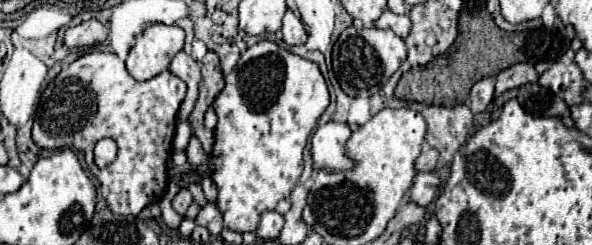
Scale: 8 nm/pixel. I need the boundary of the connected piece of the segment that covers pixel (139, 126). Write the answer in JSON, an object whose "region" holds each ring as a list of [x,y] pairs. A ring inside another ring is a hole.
{"region":[[[89,52],[81,58],[77,58],[73,64],[69,64],[43,92],[41,104],[35,116],[33,124],[33,140],[41,148],[77,148],[85,154],[87,166],[91,174],[101,182],[105,198],[109,202],[109,208],[115,214],[123,216],[137,216],[145,206],[159,200],[159,196],[165,192],[167,186],[167,158],[173,148],[173,134],[175,134],[175,118],[177,108],[181,106],[185,98],[187,86],[181,78],[173,76],[169,70],[161,72],[159,76],[137,82],[129,76],[125,70],[125,62],[117,58],[117,54],[107,52]],[[101,138],[113,138],[117,142],[117,158],[105,168],[97,168],[93,162],[93,148]]]}

